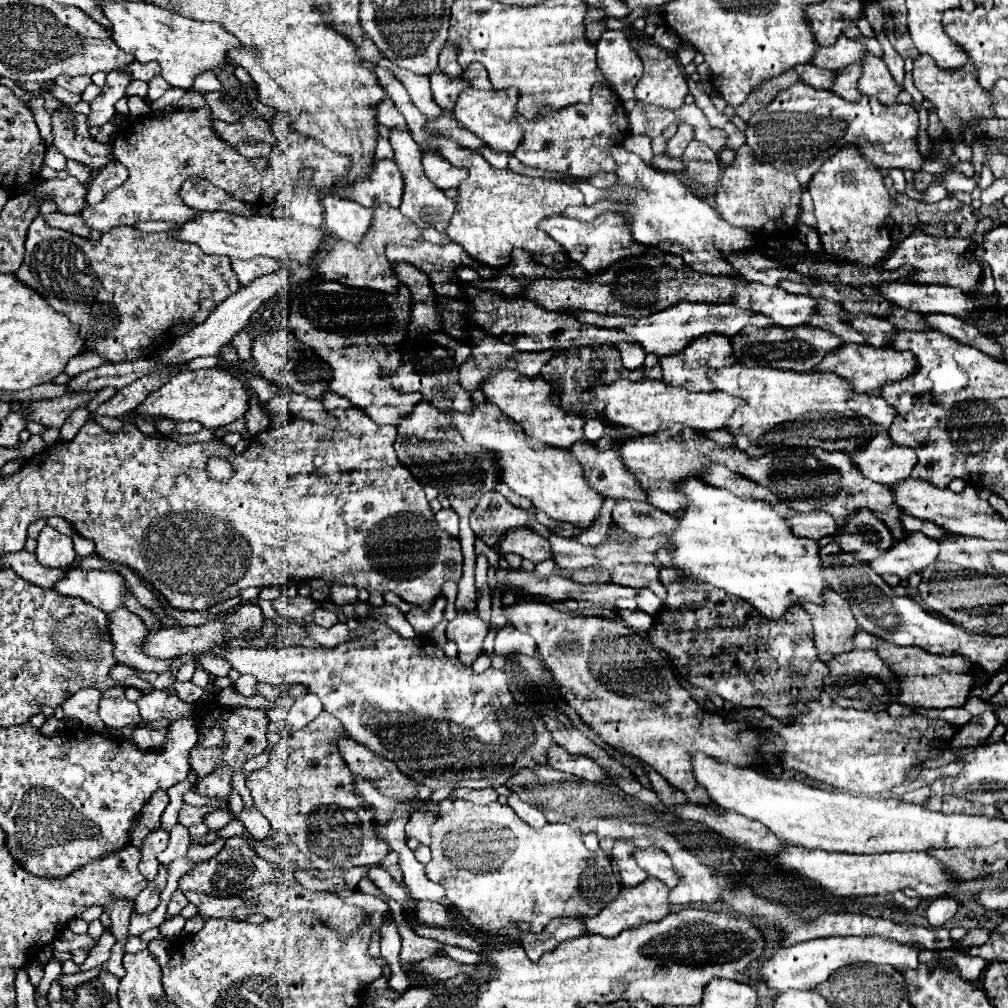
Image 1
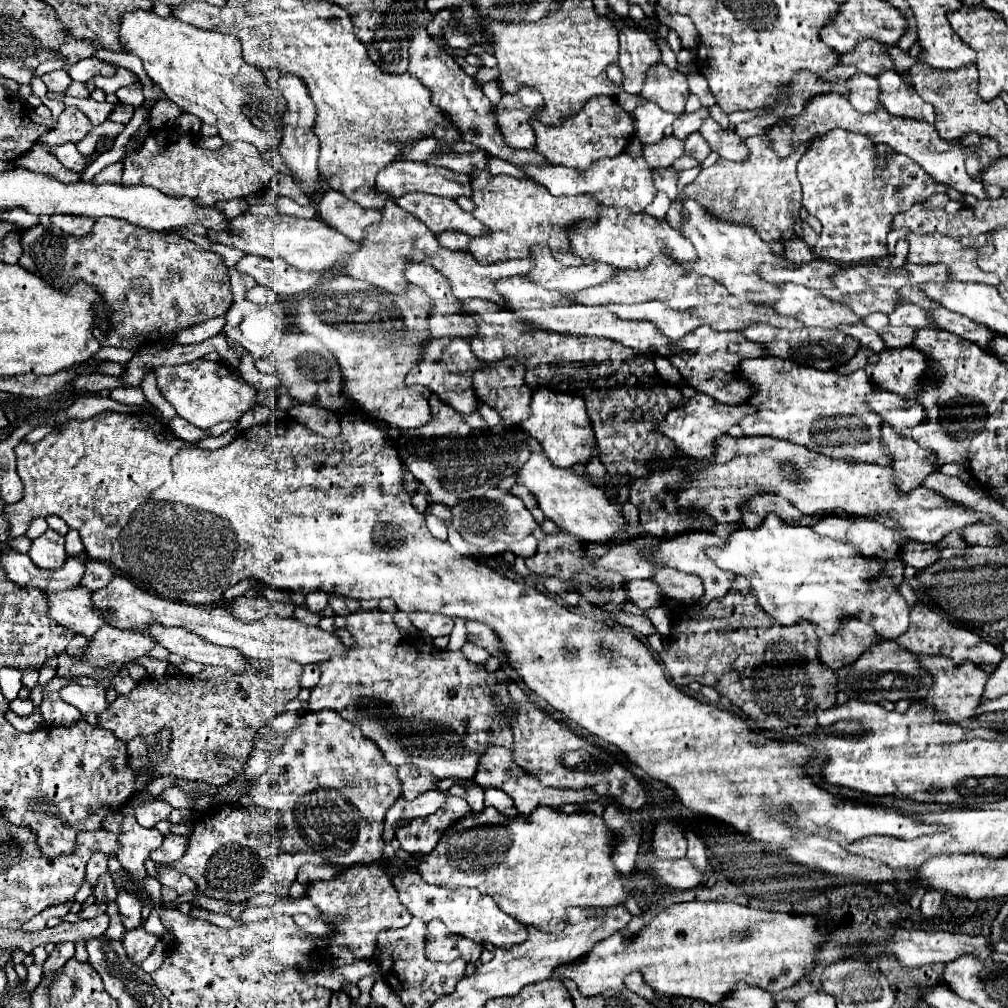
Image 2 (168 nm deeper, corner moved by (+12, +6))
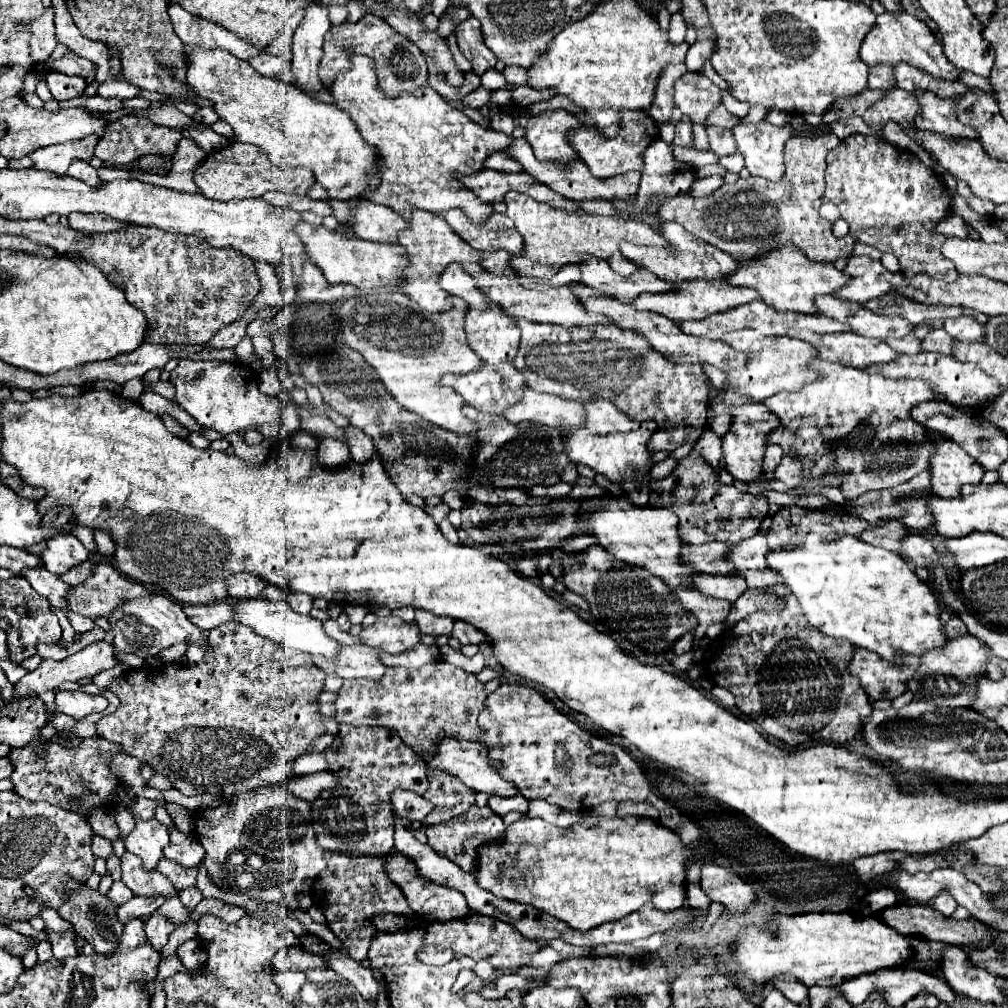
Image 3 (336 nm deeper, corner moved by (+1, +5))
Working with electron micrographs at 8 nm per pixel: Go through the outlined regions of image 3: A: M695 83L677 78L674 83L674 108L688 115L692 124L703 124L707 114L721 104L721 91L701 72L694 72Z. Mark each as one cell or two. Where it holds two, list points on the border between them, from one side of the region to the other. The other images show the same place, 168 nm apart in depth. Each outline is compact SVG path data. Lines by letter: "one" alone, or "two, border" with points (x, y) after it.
A: one

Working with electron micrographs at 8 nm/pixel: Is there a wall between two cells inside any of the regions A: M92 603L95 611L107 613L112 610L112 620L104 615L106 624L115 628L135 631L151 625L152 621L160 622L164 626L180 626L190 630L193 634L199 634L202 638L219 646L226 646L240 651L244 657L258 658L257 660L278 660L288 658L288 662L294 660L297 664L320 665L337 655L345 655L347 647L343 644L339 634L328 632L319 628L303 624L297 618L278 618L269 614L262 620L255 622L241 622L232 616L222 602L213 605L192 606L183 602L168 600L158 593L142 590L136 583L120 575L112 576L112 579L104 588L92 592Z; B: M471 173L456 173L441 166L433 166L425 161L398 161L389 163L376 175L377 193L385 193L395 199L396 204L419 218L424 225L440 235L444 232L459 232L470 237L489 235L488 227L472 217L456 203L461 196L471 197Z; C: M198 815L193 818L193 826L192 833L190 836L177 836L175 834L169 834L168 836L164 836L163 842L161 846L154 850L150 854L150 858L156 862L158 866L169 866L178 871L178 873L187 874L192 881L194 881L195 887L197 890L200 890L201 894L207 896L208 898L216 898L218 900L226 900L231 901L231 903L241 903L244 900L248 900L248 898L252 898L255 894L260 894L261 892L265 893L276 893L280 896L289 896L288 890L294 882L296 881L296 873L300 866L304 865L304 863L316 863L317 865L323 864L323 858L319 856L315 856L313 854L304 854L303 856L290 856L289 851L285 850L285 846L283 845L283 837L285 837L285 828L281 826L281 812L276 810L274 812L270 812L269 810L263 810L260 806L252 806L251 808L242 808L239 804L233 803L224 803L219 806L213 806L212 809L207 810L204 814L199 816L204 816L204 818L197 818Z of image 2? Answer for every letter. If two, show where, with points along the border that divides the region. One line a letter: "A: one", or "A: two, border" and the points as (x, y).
A: one
B: two, border (395, 199), (409, 191), (423, 191), (454, 199)
C: two, border (189, 837), (183, 854), (167, 865)

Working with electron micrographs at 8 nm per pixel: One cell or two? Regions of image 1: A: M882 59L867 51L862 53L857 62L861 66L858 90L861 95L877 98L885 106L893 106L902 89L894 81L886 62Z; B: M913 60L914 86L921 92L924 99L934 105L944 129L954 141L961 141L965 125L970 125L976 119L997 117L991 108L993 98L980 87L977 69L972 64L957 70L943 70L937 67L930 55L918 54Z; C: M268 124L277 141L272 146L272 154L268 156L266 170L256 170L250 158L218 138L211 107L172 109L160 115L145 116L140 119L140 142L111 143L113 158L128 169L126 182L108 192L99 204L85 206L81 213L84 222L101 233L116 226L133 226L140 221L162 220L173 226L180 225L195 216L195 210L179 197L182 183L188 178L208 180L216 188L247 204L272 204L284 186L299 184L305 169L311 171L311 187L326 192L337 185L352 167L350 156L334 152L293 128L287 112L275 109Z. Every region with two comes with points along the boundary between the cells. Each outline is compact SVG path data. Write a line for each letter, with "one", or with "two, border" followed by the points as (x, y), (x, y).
A: one
B: one
C: one

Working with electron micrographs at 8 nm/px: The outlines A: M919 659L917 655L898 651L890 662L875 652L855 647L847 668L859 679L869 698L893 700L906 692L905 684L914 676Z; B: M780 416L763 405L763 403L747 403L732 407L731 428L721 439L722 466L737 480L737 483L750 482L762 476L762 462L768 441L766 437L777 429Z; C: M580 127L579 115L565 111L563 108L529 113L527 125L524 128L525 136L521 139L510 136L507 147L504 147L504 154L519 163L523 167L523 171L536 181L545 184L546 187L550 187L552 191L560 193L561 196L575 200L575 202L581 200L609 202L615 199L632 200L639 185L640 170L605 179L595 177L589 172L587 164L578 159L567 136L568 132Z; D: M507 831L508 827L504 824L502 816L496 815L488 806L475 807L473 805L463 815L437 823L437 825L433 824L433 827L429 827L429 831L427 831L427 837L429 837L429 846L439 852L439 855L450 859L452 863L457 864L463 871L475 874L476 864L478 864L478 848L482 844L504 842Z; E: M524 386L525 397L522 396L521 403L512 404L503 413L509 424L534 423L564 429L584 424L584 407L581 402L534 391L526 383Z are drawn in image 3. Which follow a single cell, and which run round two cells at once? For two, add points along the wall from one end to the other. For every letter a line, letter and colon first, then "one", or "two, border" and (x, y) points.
A: one
B: one
C: two, border (523, 138), (538, 160), (554, 159), (565, 162), (577, 158)
D: one
E: one

